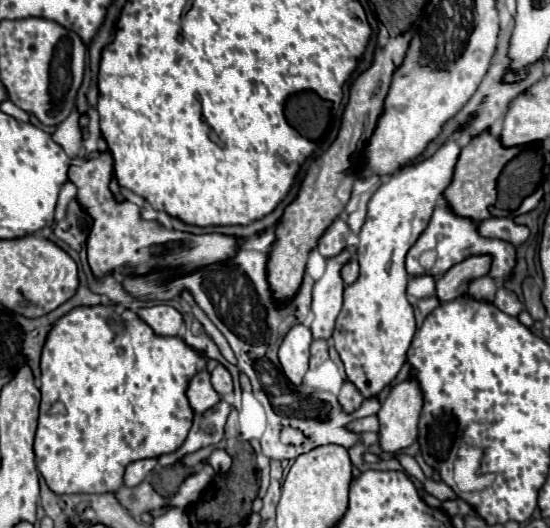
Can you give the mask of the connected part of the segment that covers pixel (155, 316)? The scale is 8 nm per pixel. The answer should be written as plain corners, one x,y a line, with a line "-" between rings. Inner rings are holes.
153,305
143,307
137,315
157,333
157,335
177,335
183,325
183,315
171,305

